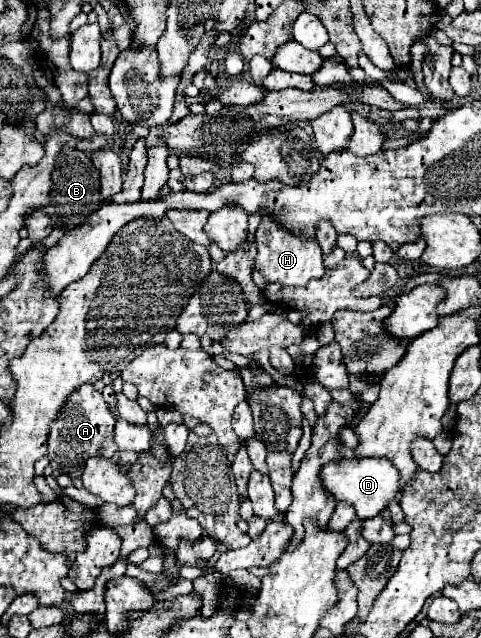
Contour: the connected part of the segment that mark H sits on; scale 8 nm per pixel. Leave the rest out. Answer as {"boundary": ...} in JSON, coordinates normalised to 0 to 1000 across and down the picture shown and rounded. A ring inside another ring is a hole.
{"boundary":[[[549,342],[532,361],[532,389],[536,389],[536,401],[528,420],[545,429],[545,436],[557,445],[574,442],[582,448],[636,448],[640,439],[669,436],[669,429],[678,429],[678,420],[669,414],[665,382],[653,373],[632,376],[603,367],[561,342]]]}

